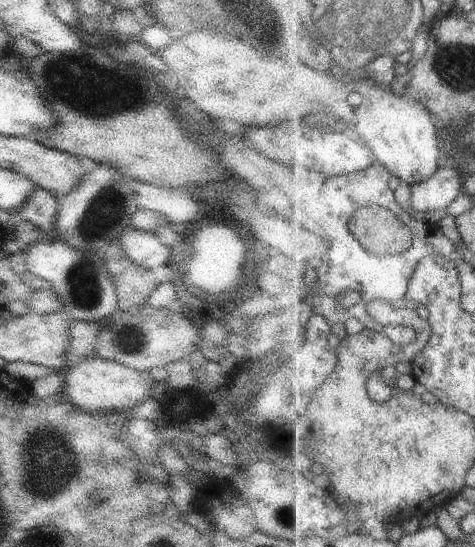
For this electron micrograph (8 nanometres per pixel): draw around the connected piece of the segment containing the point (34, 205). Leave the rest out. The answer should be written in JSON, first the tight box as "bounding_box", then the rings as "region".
{"bounding_box":[17,187,59,242],"region":[[[37,187],[29,200],[17,210],[21,220],[30,222],[42,231],[42,242],[53,241],[55,238],[55,222],[57,222],[57,210],[59,203],[57,198],[42,188]]]}

